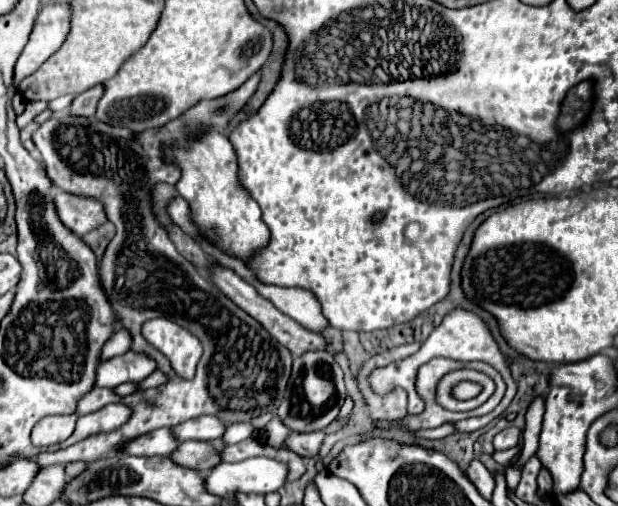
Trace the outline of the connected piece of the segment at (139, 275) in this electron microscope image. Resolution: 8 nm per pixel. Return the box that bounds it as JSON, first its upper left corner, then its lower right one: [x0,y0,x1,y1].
[32,71,292,465]

